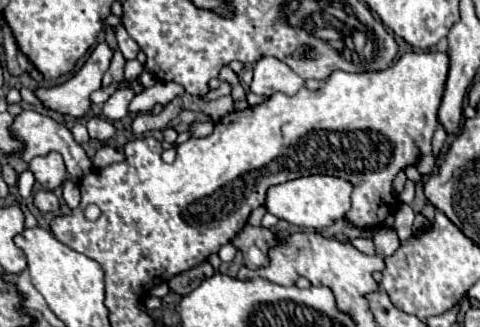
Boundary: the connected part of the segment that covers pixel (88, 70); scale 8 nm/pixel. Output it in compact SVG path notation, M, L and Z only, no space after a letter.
M102 41L72 79L68 79L64 85L38 89L36 95L48 109L60 111L62 115L82 117L90 109L90 93L100 89L102 75L106 73L112 57L114 49Z

